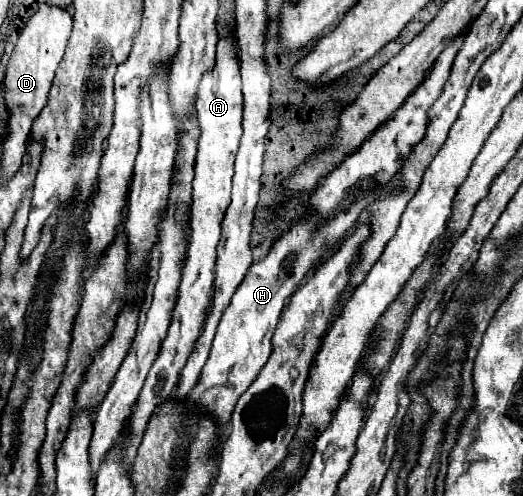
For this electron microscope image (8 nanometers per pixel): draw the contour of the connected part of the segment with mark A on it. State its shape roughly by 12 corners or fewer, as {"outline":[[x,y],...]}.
{"outline":[[233,40],[197,92],[191,242],[167,338],[131,414],[135,458],[211,306],[243,134]]}

